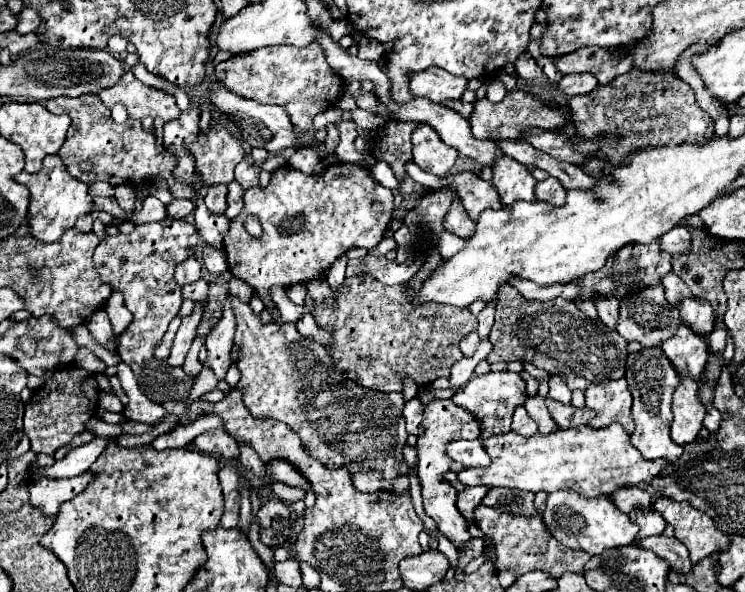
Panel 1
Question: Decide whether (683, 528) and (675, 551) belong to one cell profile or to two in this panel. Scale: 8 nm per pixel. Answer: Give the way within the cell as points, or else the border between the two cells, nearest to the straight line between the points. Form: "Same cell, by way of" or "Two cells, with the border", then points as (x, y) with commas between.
Two cells, with the border (675, 536), (678, 541), (681, 541), (688, 548), (690, 561), (693, 563), (693, 565)

